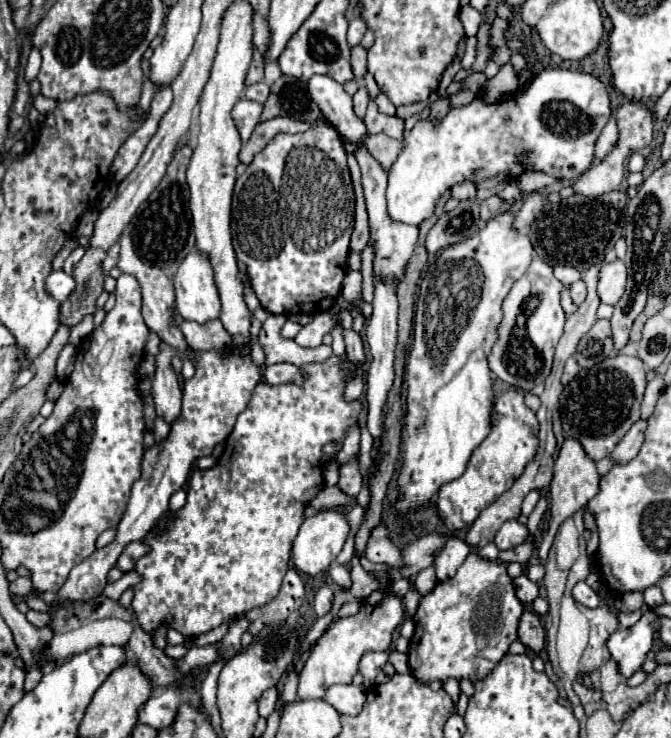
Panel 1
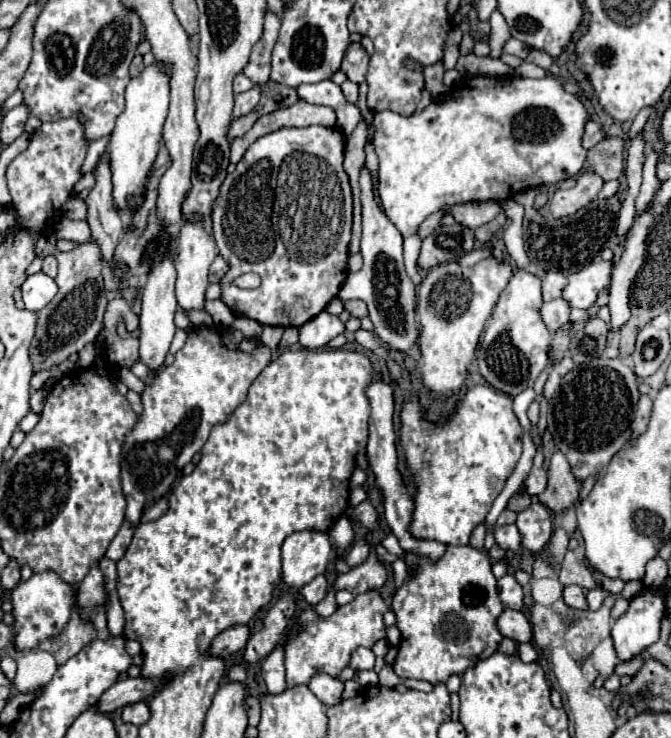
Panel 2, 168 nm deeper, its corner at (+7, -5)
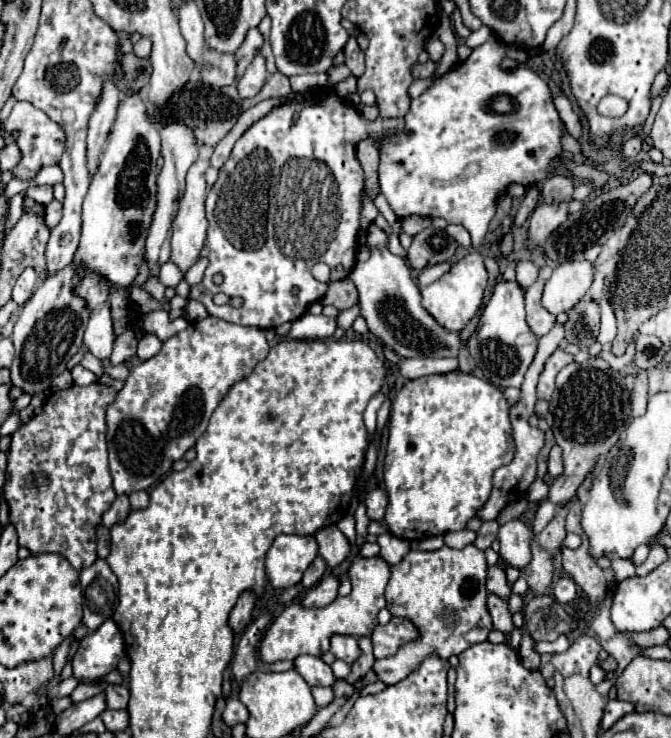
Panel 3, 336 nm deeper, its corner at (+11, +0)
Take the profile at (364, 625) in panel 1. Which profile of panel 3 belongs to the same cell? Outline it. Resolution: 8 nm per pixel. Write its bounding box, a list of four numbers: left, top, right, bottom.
[261,557,389,663]

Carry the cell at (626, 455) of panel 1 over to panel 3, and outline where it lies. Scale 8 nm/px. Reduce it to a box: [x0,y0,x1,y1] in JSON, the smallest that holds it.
[633,371,647,417]

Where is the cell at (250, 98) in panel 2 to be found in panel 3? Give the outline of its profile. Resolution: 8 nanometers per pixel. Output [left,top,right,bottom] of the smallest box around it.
[237,55,267,99]

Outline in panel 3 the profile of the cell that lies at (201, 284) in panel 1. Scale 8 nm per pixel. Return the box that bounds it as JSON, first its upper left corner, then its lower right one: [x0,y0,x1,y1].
[171,159,209,275]

